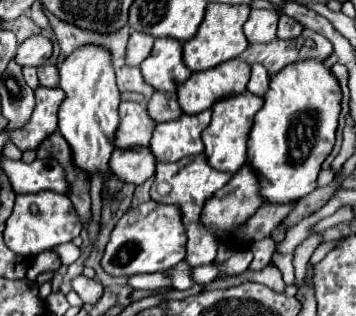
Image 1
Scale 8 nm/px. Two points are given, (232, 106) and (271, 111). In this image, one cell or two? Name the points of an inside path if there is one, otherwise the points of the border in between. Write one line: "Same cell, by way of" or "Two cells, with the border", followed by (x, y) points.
Two cells, with the border (247, 162), (248, 136), (250, 135), (251, 129), (253, 128), (255, 115), (261, 110), (261, 107), (263, 107), (264, 105), (263, 96)

